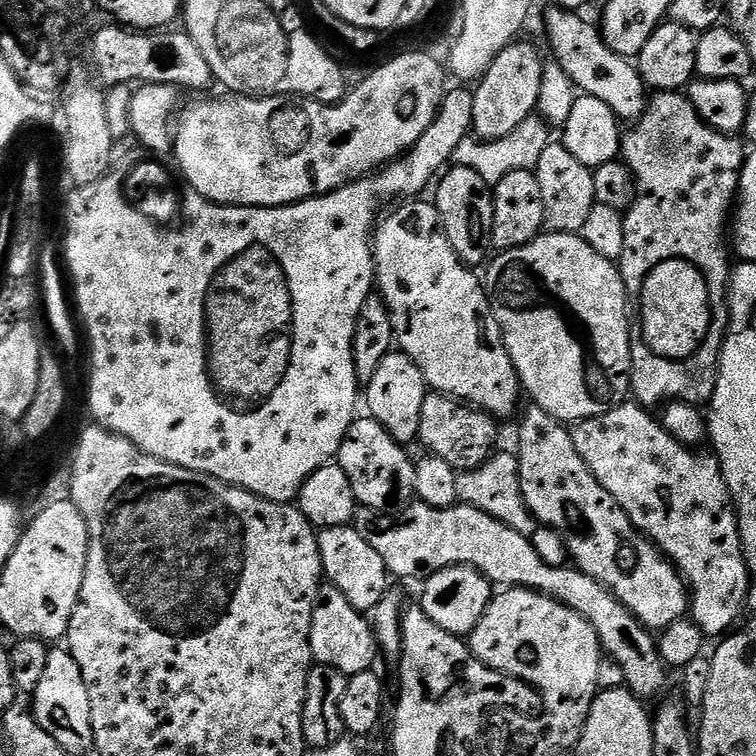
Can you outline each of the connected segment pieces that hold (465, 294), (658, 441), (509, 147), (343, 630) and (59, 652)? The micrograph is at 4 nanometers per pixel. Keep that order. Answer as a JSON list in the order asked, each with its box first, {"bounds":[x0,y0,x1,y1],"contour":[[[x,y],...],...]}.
[{"bounds":[374,198,522,418],"contour":[[[416,198],[411,202],[404,202],[396,207],[400,206],[401,208],[394,209],[385,220],[383,217],[374,229],[374,255],[376,258],[375,287],[378,289],[379,295],[383,296],[386,306],[390,310],[390,318],[396,331],[395,343],[398,345],[399,351],[405,352],[418,366],[418,370],[422,370],[424,380],[433,393],[451,396],[493,418],[512,415],[515,417],[518,409],[521,407],[520,396],[522,400],[520,375],[516,373],[516,367],[513,366],[510,354],[504,345],[504,338],[500,334],[500,327],[492,313],[492,307],[488,301],[488,294],[484,290],[481,277],[479,275],[475,276],[472,273],[475,271],[469,265],[465,264],[463,260],[458,258],[458,254],[450,246],[448,239],[444,237],[440,226],[440,215],[438,214],[435,203],[428,201],[427,204],[424,198]]]},{"bounds":[571,402,754,638],"contour":[[[635,402],[617,404],[601,416],[579,421],[571,429],[574,446],[578,446],[578,454],[586,466],[590,466],[594,478],[602,482],[610,498],[626,510],[635,528],[680,571],[690,593],[690,618],[699,625],[705,637],[720,638],[737,623],[735,620],[739,618],[740,611],[745,611],[748,587],[754,583],[748,574],[748,563],[740,541],[736,507],[732,505],[732,495],[726,486],[719,458],[708,450],[695,456],[689,445],[675,440],[664,429],[663,423],[652,415],[649,409]]]},{"bounds":[452,62,577,186],"contour":[[[555,62],[549,63],[544,70],[544,81],[542,82],[538,105],[539,115],[528,116],[510,134],[504,135],[500,139],[481,141],[469,134],[461,142],[458,142],[452,159],[453,163],[457,167],[478,170],[478,174],[481,174],[483,180],[489,186],[496,185],[506,174],[514,171],[514,169],[526,169],[528,171],[535,169],[542,150],[545,149],[551,139],[543,120],[539,116],[542,114],[550,123],[556,124],[556,126],[563,126],[566,118],[570,118],[570,106],[574,106],[576,97],[577,93],[574,91],[571,78],[560,69],[559,64]]]},{"bounds":[310,582,378,677],"contour":[[[327,582],[321,583],[320,592],[316,596],[310,622],[310,650],[315,663],[334,666],[334,670],[347,677],[369,671],[375,665],[372,663],[378,660],[376,639],[369,617],[354,610],[354,606],[346,602],[346,594]]]},{"bounds":[31,646,94,753],"contour":[[[56,646],[48,653],[46,671],[42,682],[38,682],[36,691],[31,697],[31,711],[36,717],[38,726],[64,748],[65,753],[84,752],[94,745],[94,726],[90,722],[90,694],[86,694],[86,682],[82,682],[82,670],[78,662],[68,653],[67,647]]]}]

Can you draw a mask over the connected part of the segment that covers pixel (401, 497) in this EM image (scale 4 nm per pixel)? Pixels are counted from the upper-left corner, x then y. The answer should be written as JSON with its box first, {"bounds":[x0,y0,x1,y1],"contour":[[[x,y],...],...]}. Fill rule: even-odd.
{"bounds":[338,418,416,512],"contour":[[[357,418],[348,428],[340,447],[338,463],[350,478],[350,490],[361,508],[372,508],[375,512],[386,512],[403,506],[416,494],[416,465],[408,457],[409,449],[399,444],[377,420]]]}

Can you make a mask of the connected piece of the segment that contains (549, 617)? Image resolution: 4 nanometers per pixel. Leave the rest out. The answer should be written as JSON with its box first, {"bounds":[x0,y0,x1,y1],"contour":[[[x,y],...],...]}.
{"bounds":[466,586,602,749],"contour":[[[508,586],[493,595],[486,614],[482,614],[478,626],[474,626],[466,643],[478,658],[488,660],[488,663],[495,664],[496,667],[518,672],[540,684],[540,687],[544,688],[553,727],[556,728],[556,743],[564,743],[570,749],[575,745],[586,726],[586,718],[590,714],[590,706],[596,693],[601,691],[598,682],[598,666],[602,659],[600,639],[594,626],[590,626],[590,622],[582,618],[582,614],[578,614],[553,596],[536,592],[533,588]]]}

